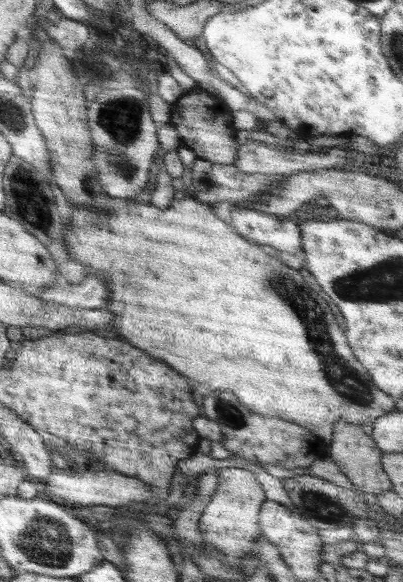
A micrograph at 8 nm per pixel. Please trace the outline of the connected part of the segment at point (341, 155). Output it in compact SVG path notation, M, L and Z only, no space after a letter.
M254 140L247 141L238 146L238 154L234 163L241 171L247 173L262 173L267 175L295 175L305 171L315 171L319 169L337 168L337 165L347 165L350 151L339 145L329 147L329 151L307 151L283 153L275 147L271 147L265 142Z

